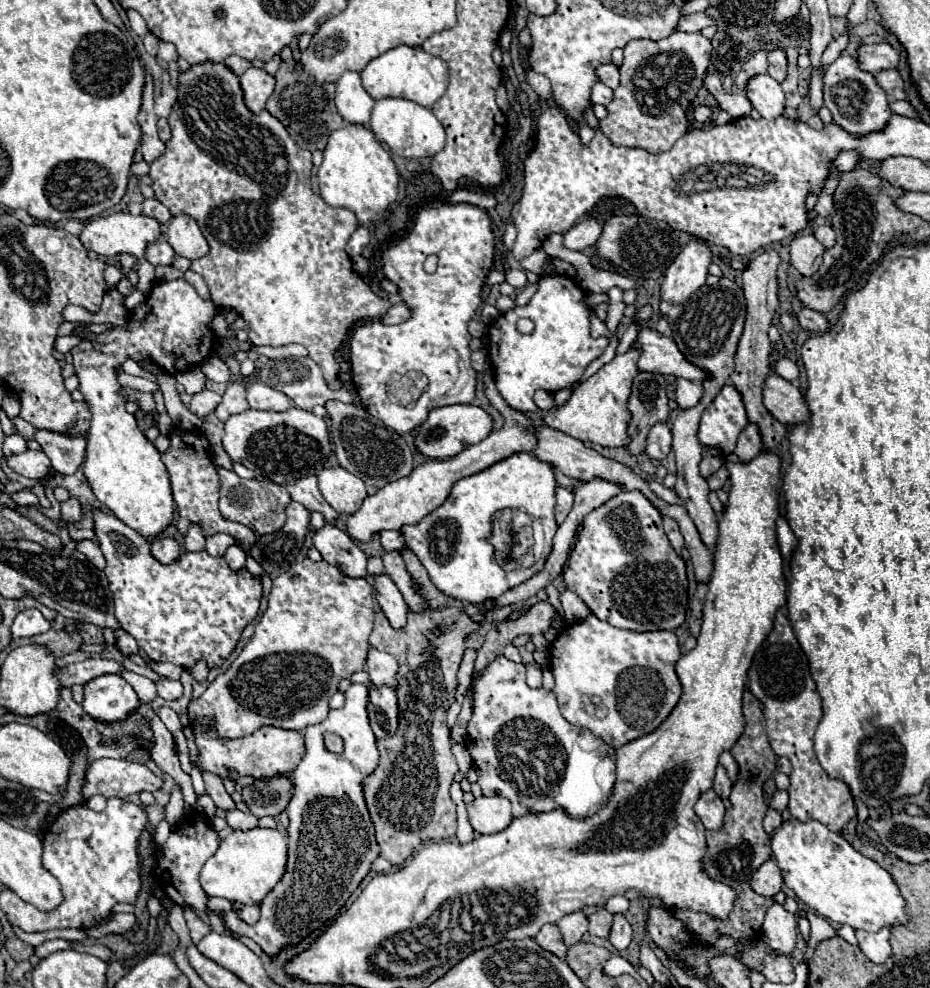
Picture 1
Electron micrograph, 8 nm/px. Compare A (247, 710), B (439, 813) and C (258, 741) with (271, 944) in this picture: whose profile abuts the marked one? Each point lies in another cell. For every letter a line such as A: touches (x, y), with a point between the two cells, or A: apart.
A: touches (316, 723)
B: touches (364, 798)
C: touches (304, 752)

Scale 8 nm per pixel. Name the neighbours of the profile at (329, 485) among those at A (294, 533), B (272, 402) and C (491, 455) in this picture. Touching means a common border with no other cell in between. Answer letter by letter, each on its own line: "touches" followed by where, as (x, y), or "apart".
A: apart
B: apart
C: touches (360, 505)

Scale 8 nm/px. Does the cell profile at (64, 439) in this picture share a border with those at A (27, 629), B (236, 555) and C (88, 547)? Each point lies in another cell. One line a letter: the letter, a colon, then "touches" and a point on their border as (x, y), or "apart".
A: apart
B: apart
C: apart

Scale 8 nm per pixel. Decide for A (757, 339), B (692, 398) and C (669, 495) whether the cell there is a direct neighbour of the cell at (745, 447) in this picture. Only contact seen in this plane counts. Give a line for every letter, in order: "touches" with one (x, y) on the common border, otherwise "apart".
A: touches (759, 434)
B: apart
C: apart

